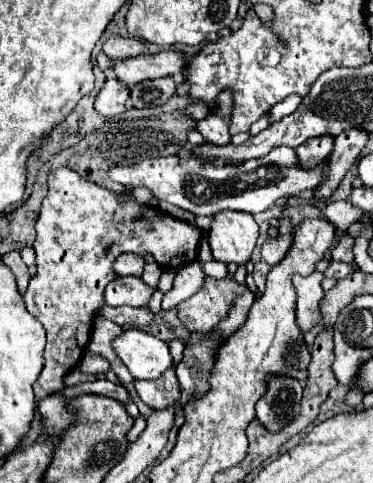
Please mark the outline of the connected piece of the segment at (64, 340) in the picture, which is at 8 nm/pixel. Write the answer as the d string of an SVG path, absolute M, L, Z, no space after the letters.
M58 167L48 175L48 197L42 203L38 221L36 221L36 241L34 241L34 249L36 249L36 265L38 265L38 273L36 277L30 279L30 285L24 293L24 303L26 309L44 325L46 329L46 349L44 349L44 369L40 373L40 377L34 383L34 393L36 399L48 397L50 393L62 391L64 385L64 375L70 373L78 361L82 359L88 341L90 341L90 329L92 329L92 319L96 315L96 311L104 305L104 289L110 281L116 279L116 273L112 269L114 259L120 253L136 253L136 255L154 255L156 263L160 267L170 267L176 269L180 265L192 263L196 259L196 251L198 251L198 243L200 243L200 229L192 223L186 221L178 221L166 213L162 213L160 209L148 207L148 205L138 205L132 195L128 199L128 203L122 203L118 193L112 193L100 185L96 185L94 181L86 181L82 179L76 171L68 169L68 167Z

